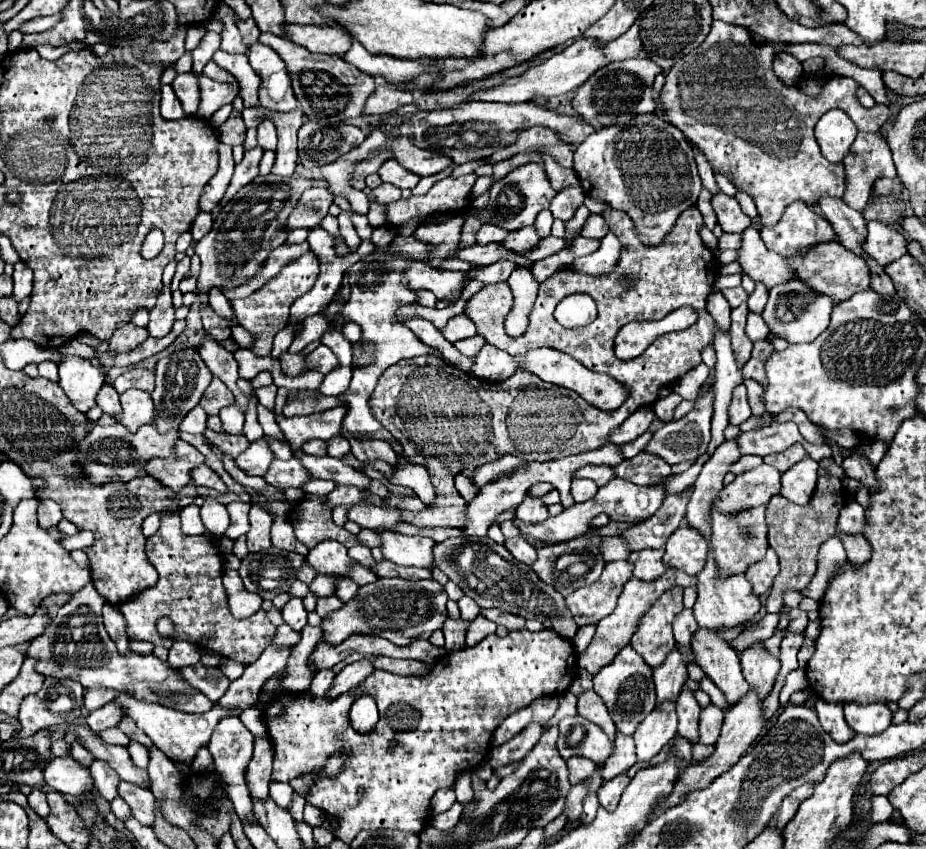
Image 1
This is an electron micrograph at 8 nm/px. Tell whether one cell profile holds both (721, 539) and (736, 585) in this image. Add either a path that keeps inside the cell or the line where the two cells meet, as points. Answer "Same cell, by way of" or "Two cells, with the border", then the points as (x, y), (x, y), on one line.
Two cells, with the border (711, 551), (720, 575), (728, 576), (744, 574)

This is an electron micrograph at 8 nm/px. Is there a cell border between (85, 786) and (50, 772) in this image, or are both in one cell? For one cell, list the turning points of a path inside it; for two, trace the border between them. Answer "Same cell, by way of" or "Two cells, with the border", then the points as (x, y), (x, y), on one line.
Same cell, by way of (68, 776)

